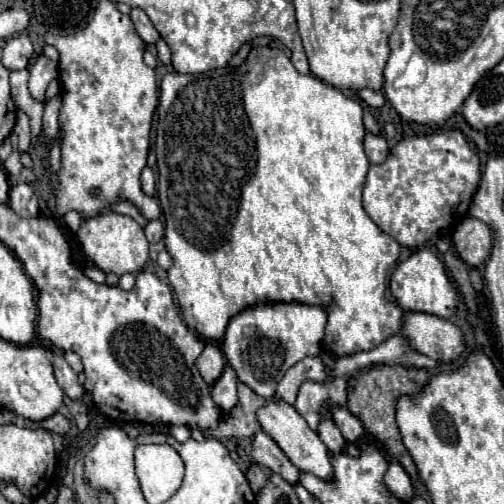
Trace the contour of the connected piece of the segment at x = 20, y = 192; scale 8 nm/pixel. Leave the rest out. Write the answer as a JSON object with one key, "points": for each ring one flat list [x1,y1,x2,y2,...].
{"points":[[19,182,9,190,9,206,23,218,31,218,31,216,39,214,37,196,35,196,33,188,25,182]]}

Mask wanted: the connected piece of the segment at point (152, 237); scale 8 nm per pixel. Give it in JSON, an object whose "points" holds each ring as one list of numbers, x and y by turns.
{"points":[[159,220,149,222,149,224,145,226,145,236,147,236,147,240,149,240,151,244,159,242,159,240,163,238,163,224,161,224]]}

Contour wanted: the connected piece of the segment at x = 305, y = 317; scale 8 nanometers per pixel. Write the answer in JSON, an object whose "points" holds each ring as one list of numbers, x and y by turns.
{"points":[[259,302,259,304,253,304,229,320,221,350,223,350,229,366,237,372,237,378,241,382,245,382,259,396,271,400,275,396,275,388,277,388,279,380,285,376,285,372,291,366,295,366,299,360,303,360,307,356,321,354,321,344,323,344,325,326,327,326,327,312,329,312,329,308,323,304,319,304,319,306,303,304,303,302]]}

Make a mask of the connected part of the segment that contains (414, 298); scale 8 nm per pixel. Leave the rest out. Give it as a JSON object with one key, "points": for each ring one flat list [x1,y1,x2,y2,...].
{"points":[[429,248,417,250,407,260,399,262,391,276,389,288,391,288,391,294,395,296,397,304,403,310,427,312,427,314,433,314,439,318,449,318,449,316,453,316,455,306,457,306,457,290,453,288,443,262]]}

